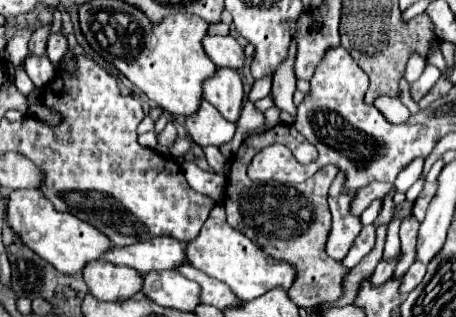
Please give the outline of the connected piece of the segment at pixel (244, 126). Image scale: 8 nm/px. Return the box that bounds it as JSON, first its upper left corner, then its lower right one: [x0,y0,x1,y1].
[220,100,266,158]

